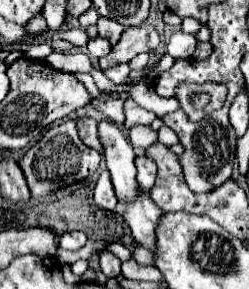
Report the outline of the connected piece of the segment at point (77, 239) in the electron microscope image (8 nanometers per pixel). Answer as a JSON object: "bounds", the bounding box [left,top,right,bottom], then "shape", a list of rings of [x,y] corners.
{"bounds":[60,231,88,251],"shape":[[[70,231],[64,233],[60,237],[60,249],[68,249],[68,251],[78,251],[80,247],[84,247],[84,243],[88,241],[88,235],[82,231]]]}

